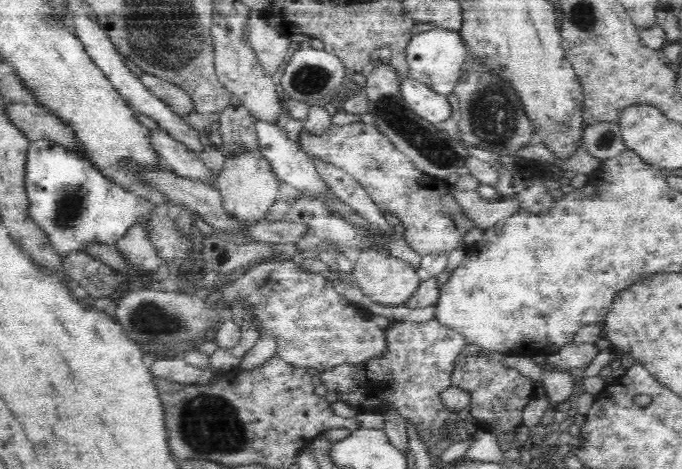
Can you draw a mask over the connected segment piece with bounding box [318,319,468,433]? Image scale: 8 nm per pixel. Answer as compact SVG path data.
M435 319L426 323L396 323L391 324L387 329L387 336L390 342L388 356L384 360L372 360L366 364L338 365L332 370L323 371L318 380L325 386L336 388L339 398L347 404L352 405L356 410L378 410L382 408L382 402L389 400L400 411L400 415L416 424L419 430L429 433L436 432L445 424L449 410L440 400L440 392L451 386L450 374L454 368L457 356L468 344L465 336L452 328L439 324Z

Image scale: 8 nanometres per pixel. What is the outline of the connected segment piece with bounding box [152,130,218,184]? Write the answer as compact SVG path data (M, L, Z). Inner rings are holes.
M154 130L152 142L164 158L161 168L172 166L178 176L210 184L218 176L201 158L164 130Z

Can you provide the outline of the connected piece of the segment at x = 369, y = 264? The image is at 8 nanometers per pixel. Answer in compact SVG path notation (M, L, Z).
M374 245L366 251L357 251L355 255L357 263L353 269L353 274L358 281L358 289L374 303L386 307L407 305L408 300L418 291L424 278L424 275L412 268L409 263L391 256L386 250L380 249L378 246Z

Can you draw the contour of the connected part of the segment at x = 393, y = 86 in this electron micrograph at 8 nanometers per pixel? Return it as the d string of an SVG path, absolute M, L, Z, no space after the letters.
M393 59L388 63L378 61L378 65L367 75L367 83L364 86L369 113L375 118L375 124L379 126L379 130L422 172L429 177L444 179L448 174L456 172L460 166L465 166L471 157L470 150L463 139L457 140L443 128L420 120L419 116L407 106L402 93L402 84L406 80L406 76L396 70Z

